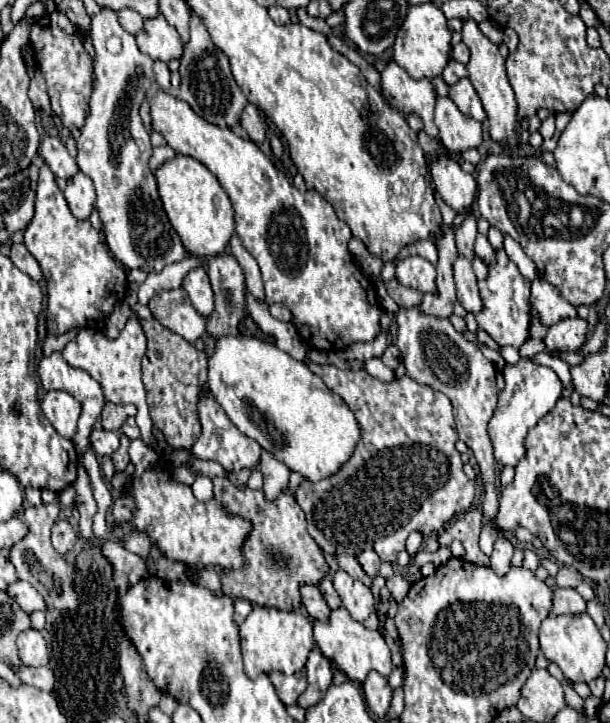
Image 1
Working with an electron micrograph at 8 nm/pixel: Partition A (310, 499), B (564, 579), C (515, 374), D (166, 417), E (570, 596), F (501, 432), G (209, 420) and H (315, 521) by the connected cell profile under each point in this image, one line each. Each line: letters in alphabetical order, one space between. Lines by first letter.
A H
B
C F
D
E
G

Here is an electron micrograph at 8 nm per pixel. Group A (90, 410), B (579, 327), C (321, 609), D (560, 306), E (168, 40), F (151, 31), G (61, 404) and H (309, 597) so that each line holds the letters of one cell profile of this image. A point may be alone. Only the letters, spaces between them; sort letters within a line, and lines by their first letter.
A
B
C H
D
E F
G

